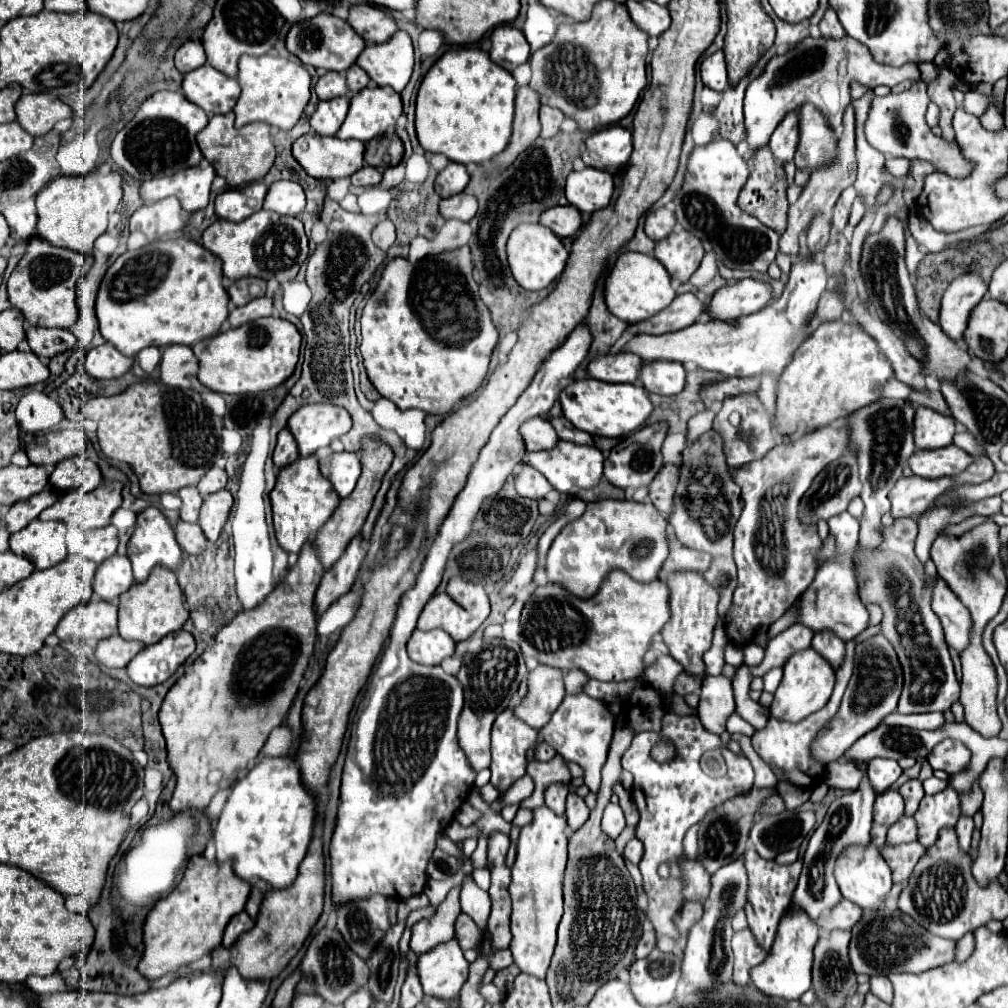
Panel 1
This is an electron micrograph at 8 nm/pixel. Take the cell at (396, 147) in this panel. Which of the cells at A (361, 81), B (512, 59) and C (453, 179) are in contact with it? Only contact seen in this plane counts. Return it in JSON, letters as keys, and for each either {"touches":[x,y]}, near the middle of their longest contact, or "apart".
{"A":"apart","B":"apart","C":"apart"}

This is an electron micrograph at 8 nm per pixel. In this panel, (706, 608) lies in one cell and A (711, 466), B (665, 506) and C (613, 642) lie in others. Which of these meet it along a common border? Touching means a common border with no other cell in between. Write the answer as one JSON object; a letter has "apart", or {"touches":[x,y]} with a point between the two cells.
{"A":{"touches":[718,594]},"B":"apart","C":{"touches":[669,606]}}

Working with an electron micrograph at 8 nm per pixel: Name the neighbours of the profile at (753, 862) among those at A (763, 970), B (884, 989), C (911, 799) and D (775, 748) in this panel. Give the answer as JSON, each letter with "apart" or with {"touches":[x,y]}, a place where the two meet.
{"A":{"touches":[777,929]},"B":"apart","C":"apart","D":"apart"}

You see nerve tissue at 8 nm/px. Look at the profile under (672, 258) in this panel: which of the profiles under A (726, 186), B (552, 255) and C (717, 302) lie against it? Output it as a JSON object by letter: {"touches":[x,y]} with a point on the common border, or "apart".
{"A":{"touches":[693,234]},"B":"apart","C":"apart"}

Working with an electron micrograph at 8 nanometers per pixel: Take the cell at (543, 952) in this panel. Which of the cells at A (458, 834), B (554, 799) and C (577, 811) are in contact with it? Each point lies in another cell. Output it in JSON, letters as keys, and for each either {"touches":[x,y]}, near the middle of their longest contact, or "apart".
{"A":"apart","B":{"touches":[553,810]},"C":{"touches":[566,823]}}

